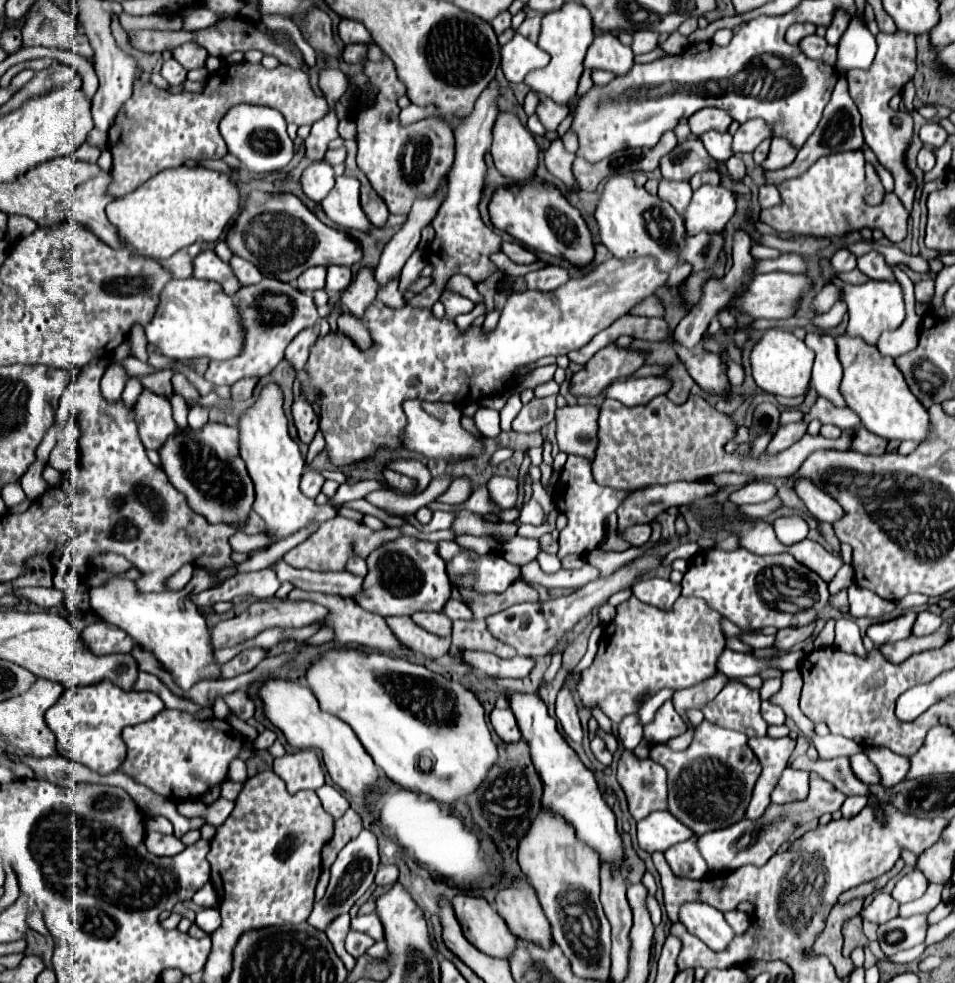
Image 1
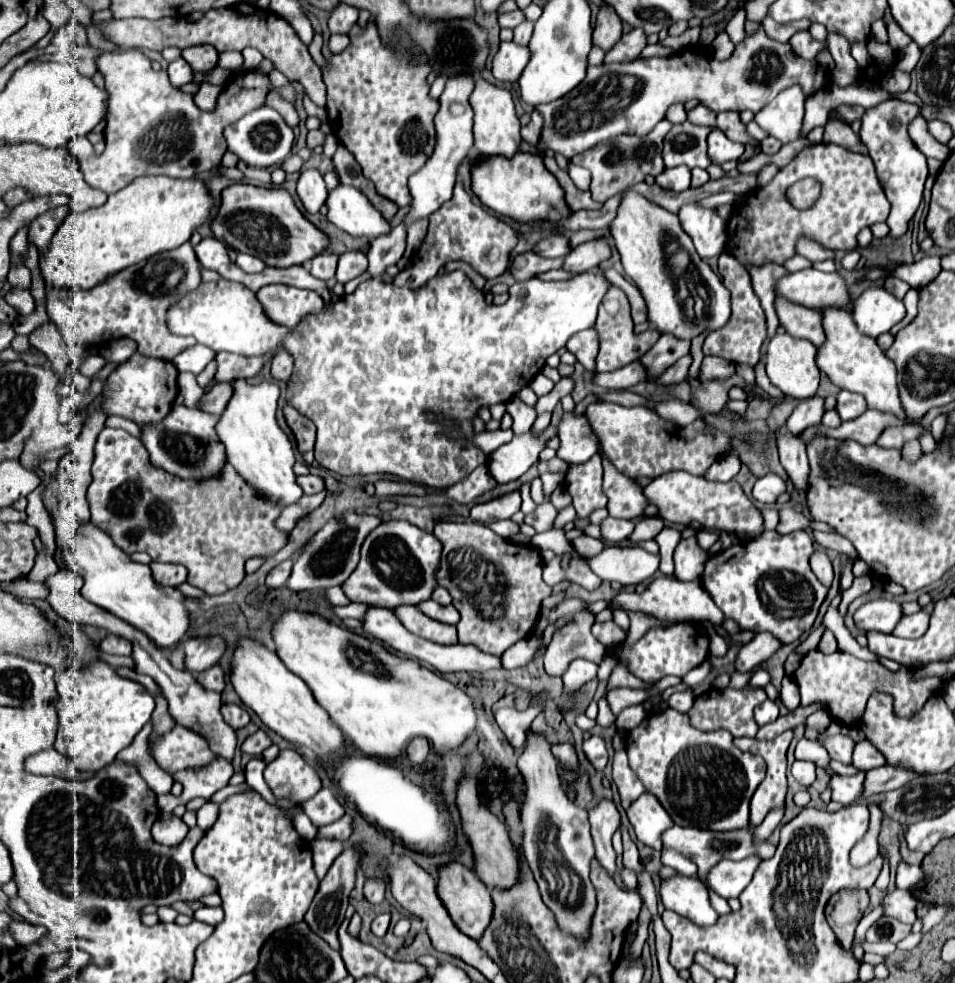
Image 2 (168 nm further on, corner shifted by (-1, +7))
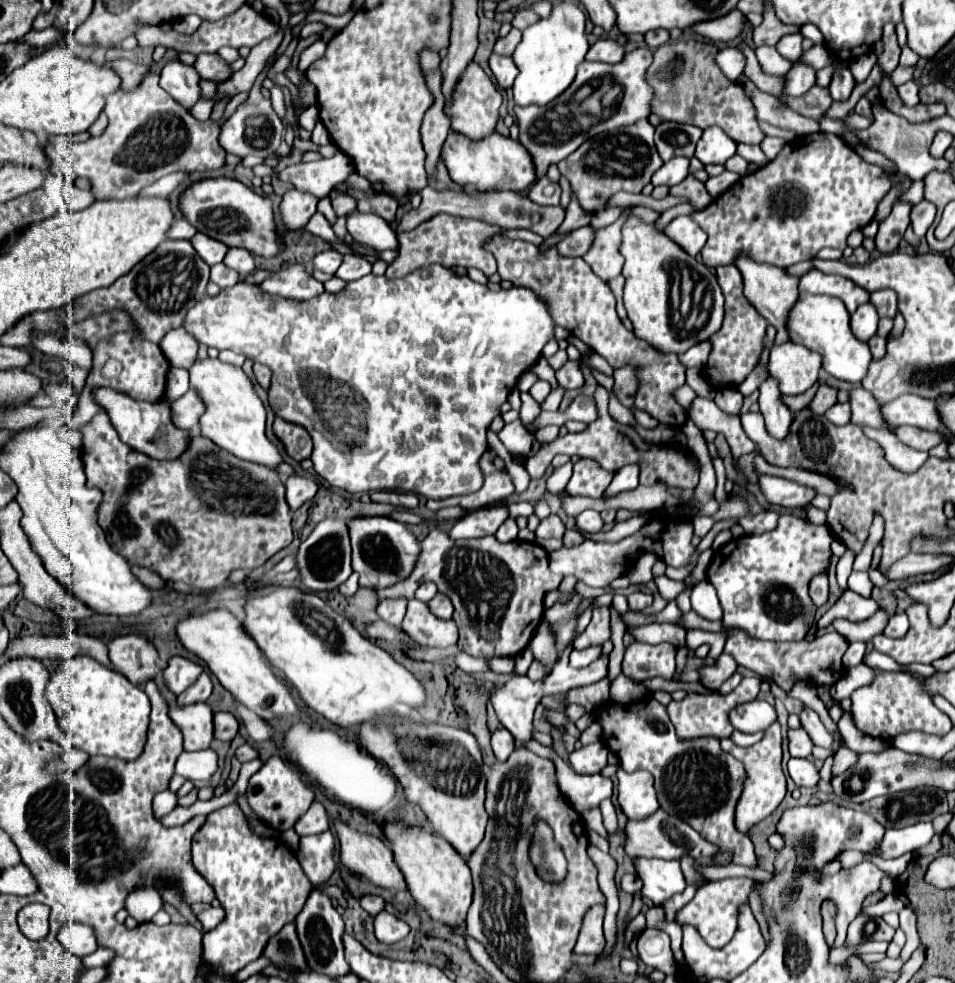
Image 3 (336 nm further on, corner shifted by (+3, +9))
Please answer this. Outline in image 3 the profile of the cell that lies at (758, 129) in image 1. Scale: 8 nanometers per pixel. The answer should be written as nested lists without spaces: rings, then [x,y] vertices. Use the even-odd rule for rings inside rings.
[[[799,60],[785,76],[785,92],[791,96],[801,96],[811,86],[815,86],[815,80],[817,80],[817,72],[807,62]]]

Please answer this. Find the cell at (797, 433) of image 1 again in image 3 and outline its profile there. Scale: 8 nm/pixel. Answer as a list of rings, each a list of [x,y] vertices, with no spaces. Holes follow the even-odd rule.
[[[821,384],[813,402],[809,404],[809,408],[815,412],[815,414],[825,414],[825,410],[829,410],[833,404],[837,402],[837,388],[833,386],[827,386],[827,384]]]

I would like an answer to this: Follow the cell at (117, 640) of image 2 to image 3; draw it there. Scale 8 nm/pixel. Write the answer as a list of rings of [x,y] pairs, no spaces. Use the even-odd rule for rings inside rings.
[[[117,636],[109,642],[109,660],[129,682],[143,686],[161,672],[155,646],[143,636]]]

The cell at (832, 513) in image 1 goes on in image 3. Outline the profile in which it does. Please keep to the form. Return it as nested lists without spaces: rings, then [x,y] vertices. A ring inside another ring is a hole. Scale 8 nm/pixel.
[[[771,374],[759,386],[759,406],[765,416],[765,426],[771,436],[783,440],[789,434],[791,426],[791,410],[781,402],[781,392],[777,378]]]

